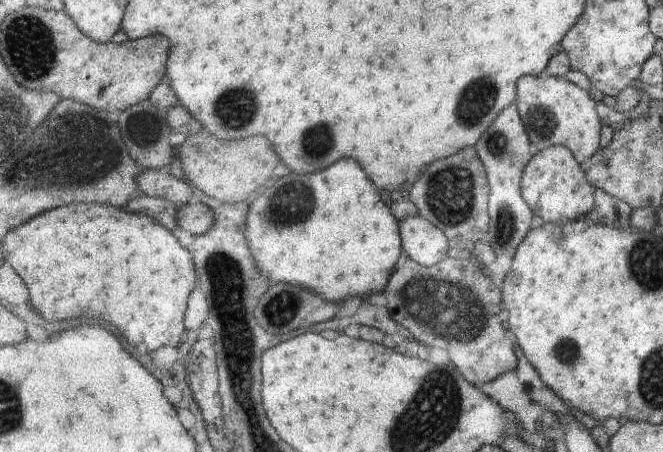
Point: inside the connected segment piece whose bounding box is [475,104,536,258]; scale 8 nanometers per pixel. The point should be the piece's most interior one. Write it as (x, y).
(505, 149)

